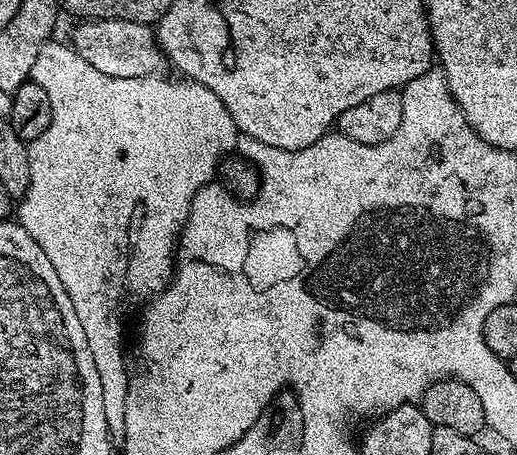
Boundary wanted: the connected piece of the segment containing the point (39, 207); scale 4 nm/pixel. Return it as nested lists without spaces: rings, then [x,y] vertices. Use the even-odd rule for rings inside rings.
[[[52,39],[41,47],[37,55],[37,63],[33,63],[30,80],[35,81],[49,95],[49,103],[53,107],[53,121],[36,141],[30,142],[29,175],[31,187],[17,205],[17,221],[27,234],[32,237],[45,251],[49,263],[53,263],[53,271],[57,271],[57,279],[61,279],[61,287],[69,295],[73,303],[73,311],[77,311],[77,319],[81,319],[81,331],[85,331],[85,339],[89,343],[89,355],[93,355],[93,367],[97,367],[97,375],[101,379],[101,400],[105,403],[105,423],[112,434],[123,432],[125,423],[125,399],[127,398],[128,370],[123,370],[119,360],[123,357],[123,317],[119,308],[123,305],[123,296],[128,293],[131,297],[150,299],[157,293],[162,293],[167,282],[173,276],[173,258],[177,253],[177,238],[183,231],[187,216],[191,214],[191,204],[201,191],[201,187],[212,184],[217,170],[224,157],[234,148],[237,140],[237,130],[225,103],[209,91],[201,83],[190,79],[179,81],[162,81],[162,76],[134,77],[121,79],[105,75],[97,67],[93,67],[83,56],[76,53],[70,44],[58,45],[58,40]]]

